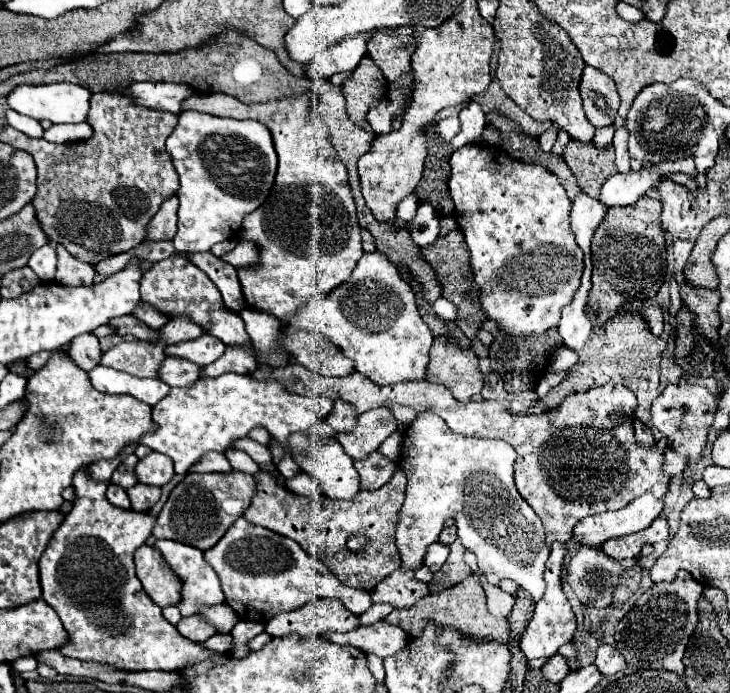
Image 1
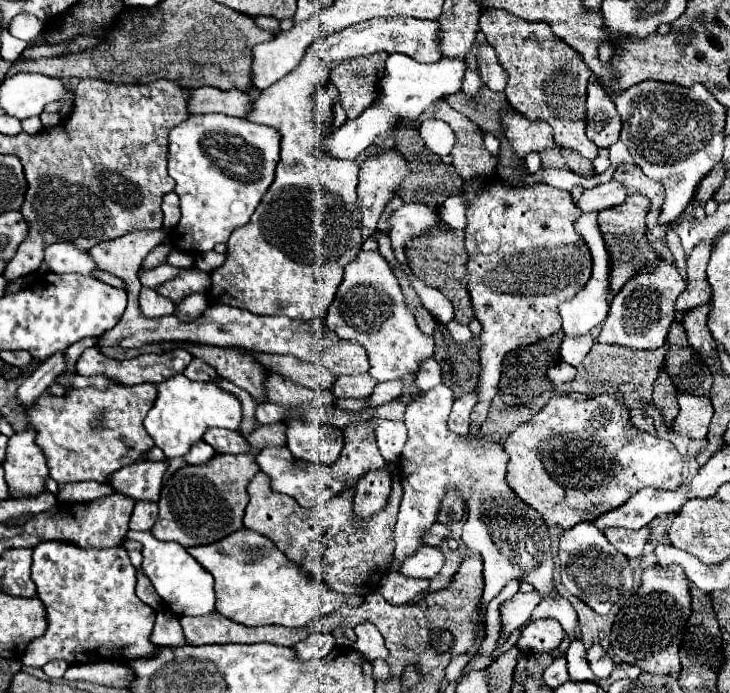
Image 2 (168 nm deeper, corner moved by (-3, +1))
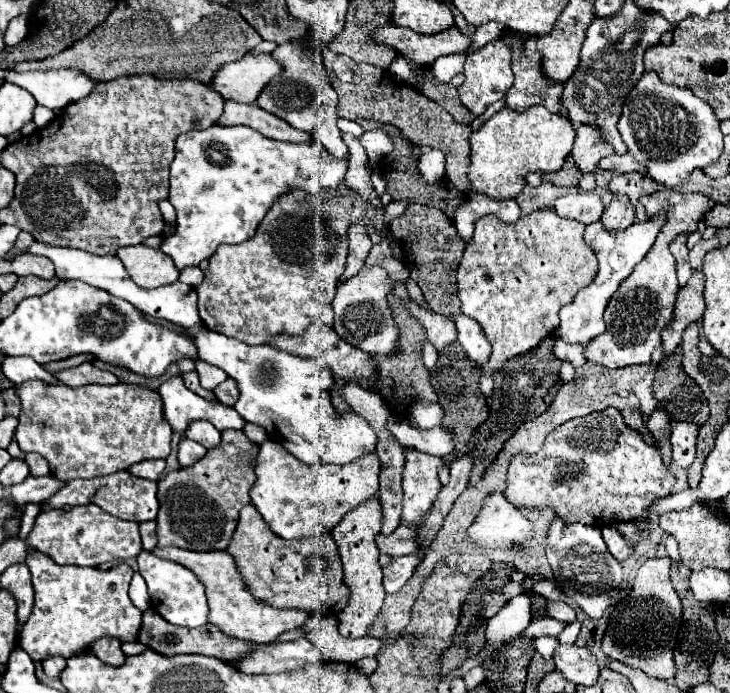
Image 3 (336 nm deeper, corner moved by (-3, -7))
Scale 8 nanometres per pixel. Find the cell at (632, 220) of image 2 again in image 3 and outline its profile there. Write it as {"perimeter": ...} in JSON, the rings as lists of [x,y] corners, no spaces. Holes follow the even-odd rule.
{"perimeter":[[[614,194],[612,202],[606,206],[606,210],[602,214],[602,224],[608,230],[622,230],[622,228],[626,228],[626,226],[630,226],[634,222],[636,222],[634,206],[628,200],[628,196]]]}

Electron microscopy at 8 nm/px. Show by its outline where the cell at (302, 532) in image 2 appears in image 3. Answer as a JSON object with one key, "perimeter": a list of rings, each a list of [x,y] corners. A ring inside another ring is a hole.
{"perimeter":[[[242,508],[226,552],[236,560],[244,586],[268,606],[338,616],[348,604],[350,592],[342,582],[342,560],[328,532],[314,538],[282,540],[280,536],[272,536],[256,508]]]}

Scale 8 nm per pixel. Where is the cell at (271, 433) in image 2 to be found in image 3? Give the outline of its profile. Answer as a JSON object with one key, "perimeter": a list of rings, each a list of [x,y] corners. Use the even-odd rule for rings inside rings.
{"perimeter":[[[228,430],[222,432],[222,440],[216,448],[210,448],[204,458],[200,458],[196,464],[188,468],[174,470],[158,480],[158,500],[160,500],[160,512],[158,512],[158,546],[178,546],[184,550],[196,550],[196,552],[206,552],[206,550],[224,550],[228,546],[228,540],[232,538],[232,532],[236,530],[238,524],[238,512],[242,510],[244,504],[250,502],[250,488],[256,480],[254,476],[254,466],[256,466],[256,454],[258,454],[258,444],[250,442],[242,430]],[[212,526],[222,526],[220,534],[214,534]]]}

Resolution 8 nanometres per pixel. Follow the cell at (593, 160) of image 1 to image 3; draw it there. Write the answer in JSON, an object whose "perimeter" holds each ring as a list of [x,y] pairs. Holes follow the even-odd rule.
{"perimeter":[[[566,160],[564,166],[558,170],[558,172],[550,172],[550,174],[544,174],[542,180],[548,180],[552,182],[554,186],[578,186],[582,178],[582,172],[576,168],[576,164],[572,160]]]}

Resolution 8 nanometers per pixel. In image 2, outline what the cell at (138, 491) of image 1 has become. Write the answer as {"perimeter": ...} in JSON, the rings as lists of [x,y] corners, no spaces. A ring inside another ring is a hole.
{"perimeter":[[[140,500],[134,506],[132,518],[130,518],[130,530],[150,530],[156,518],[158,518],[158,504]]]}

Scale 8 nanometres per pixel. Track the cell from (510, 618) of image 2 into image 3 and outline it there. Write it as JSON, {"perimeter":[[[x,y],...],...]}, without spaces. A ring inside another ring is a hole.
{"perimeter":[[[548,600],[548,606],[546,606],[546,614],[550,618],[556,618],[560,622],[574,622],[576,620],[576,612],[566,604],[566,602],[552,602]]]}

